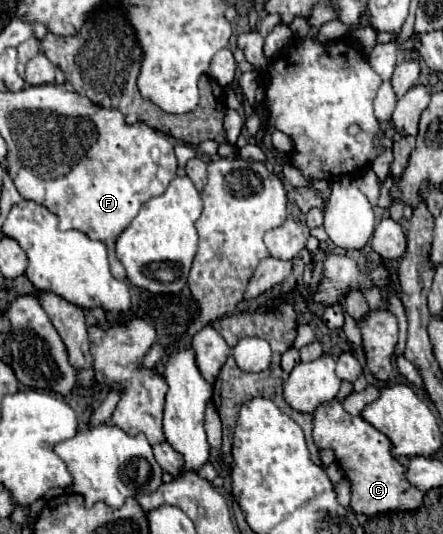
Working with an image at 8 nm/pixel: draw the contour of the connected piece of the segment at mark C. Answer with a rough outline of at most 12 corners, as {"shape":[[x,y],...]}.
{"shape":[[333,399],[313,439],[333,449],[357,513],[411,511],[423,493],[403,479],[391,441]]}

